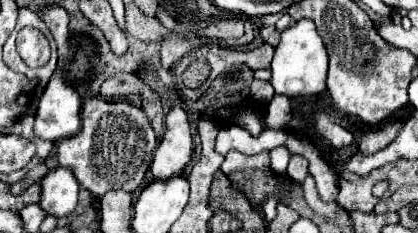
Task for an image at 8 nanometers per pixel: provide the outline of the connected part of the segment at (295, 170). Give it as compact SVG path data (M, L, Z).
M292 156L286 174L288 174L290 180L302 184L302 182L306 180L306 176L310 174L310 172L308 172L308 160L306 160L304 156Z

